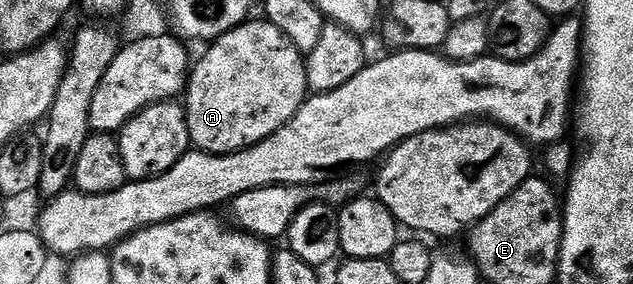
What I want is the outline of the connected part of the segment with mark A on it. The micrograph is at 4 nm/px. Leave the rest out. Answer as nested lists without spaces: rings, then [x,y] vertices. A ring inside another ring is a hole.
[[[251,18],[249,21],[242,23],[240,26],[233,28],[230,32],[224,33],[218,39],[215,39],[205,49],[199,59],[193,64],[192,70],[188,75],[188,82],[184,92],[184,110],[186,112],[186,124],[188,125],[188,133],[190,134],[191,144],[197,150],[206,151],[209,155],[231,155],[233,151],[242,151],[246,147],[256,145],[260,141],[264,141],[264,137],[268,137],[272,133],[276,133],[276,129],[280,129],[280,125],[284,125],[294,116],[300,109],[300,105],[305,103],[308,98],[308,88],[306,86],[306,60],[303,52],[296,49],[296,45],[292,45],[292,41],[288,41],[288,37],[284,37],[284,33],[280,33],[280,29],[276,29],[276,25],[267,23],[265,18]]]

